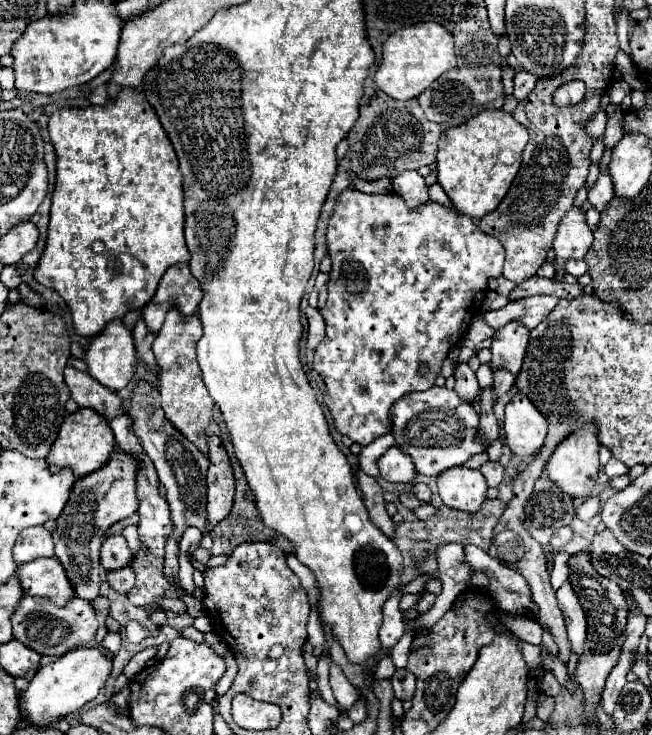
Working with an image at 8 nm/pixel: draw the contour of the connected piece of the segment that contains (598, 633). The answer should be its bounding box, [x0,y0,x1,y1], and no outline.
[570,552,628,712]

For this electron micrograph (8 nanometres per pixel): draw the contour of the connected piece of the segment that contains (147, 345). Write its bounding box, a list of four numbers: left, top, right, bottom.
[134,320,158,372]

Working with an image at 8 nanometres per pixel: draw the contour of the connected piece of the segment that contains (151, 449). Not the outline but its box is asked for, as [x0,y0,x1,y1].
[130,382,208,586]

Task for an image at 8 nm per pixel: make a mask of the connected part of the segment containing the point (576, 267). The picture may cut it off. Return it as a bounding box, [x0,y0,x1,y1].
[564,260,588,276]

